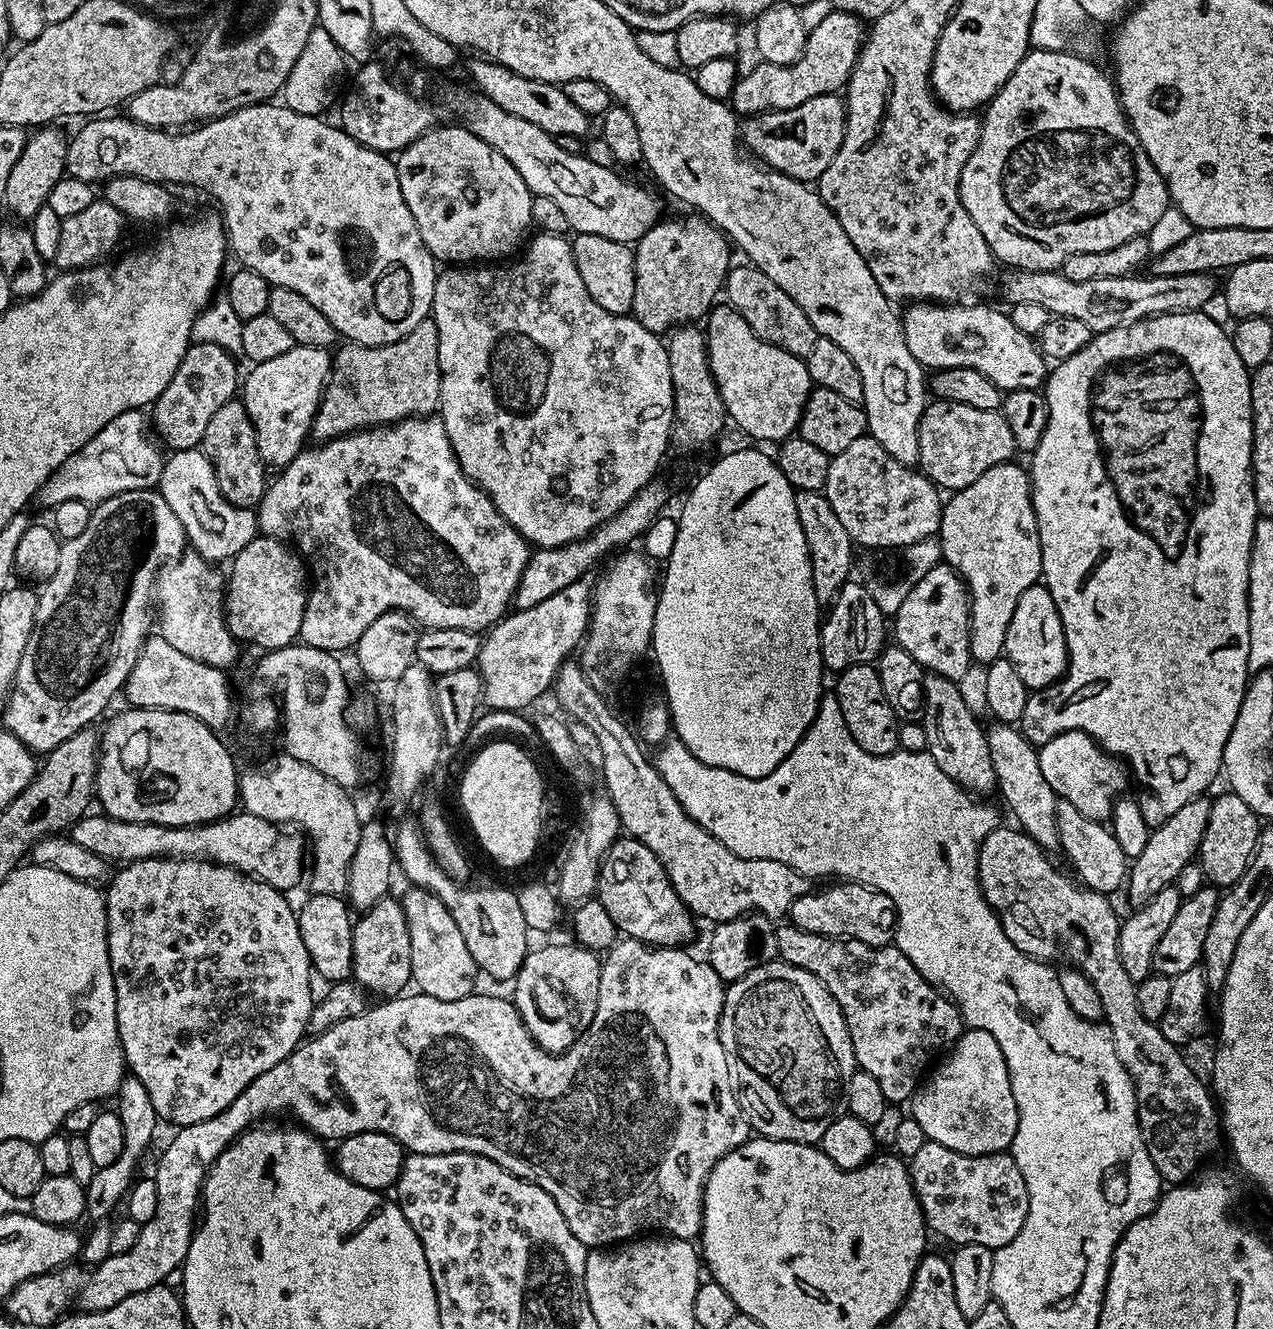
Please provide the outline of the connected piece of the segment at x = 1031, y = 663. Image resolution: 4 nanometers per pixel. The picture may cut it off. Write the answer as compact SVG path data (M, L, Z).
M1043 583L1030 586L1018 598L1014 618L1010 618L1010 630L1006 630L1004 656L1012 663L1014 670L1026 682L1029 690L1043 690L1052 687L1068 670L1068 647L1064 637L1062 618L1054 606L1054 598Z

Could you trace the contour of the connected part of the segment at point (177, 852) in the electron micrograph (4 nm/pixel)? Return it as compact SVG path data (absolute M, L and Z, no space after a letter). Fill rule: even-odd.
M240 810L222 820L214 820L211 824L197 824L186 828L167 828L161 824L143 824L142 822L122 822L107 814L92 816L86 814L76 821L70 829L70 835L78 846L86 846L93 854L98 854L109 862L131 862L133 860L158 860L161 858L183 858L186 860L211 860L213 864L226 864L237 868L246 876L255 876L264 880L280 892L291 893L291 888L300 884L300 879L306 876L306 840L299 831L284 832L281 825L258 818L254 814Z

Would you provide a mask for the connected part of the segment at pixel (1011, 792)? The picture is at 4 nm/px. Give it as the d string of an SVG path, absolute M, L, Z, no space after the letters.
M993 723L993 728L987 729L988 745L990 746L990 762L994 762L994 774L996 775L996 788L1000 796L1004 799L1006 807L1012 811L1015 823L1021 832L1025 832L1038 847L1045 850L1054 850L1060 848L1060 839L1058 838L1058 818L1056 817L1057 797L1054 790L1050 790L1050 785L1046 783L1046 778L1042 775L1042 766L1038 766L1040 753L1037 745L1030 743L1019 727L1011 724Z

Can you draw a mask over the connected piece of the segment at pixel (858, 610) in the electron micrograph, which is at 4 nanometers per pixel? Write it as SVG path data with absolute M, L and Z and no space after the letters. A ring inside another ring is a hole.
M855 582L844 584L822 616L820 660L824 663L825 669L829 673L839 674L850 666L872 664L879 660L880 653L886 647L884 623L886 623L884 612L878 610L878 602L874 602L872 593L867 587L863 588Z

